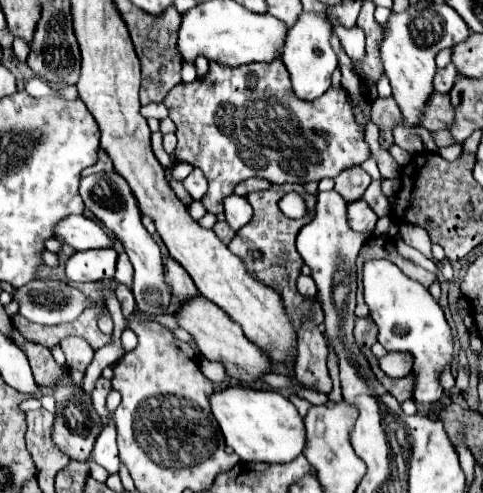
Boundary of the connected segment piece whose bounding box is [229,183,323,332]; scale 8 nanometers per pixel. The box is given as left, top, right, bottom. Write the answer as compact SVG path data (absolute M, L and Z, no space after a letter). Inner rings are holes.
M273 184L269 190L259 190L259 192L247 194L247 200L249 200L249 204L251 204L253 210L255 210L255 216L253 216L253 220L251 220L249 224L245 224L245 226L235 234L235 238L233 238L231 244L229 244L229 250L245 262L247 272L249 272L253 278L257 278L257 282L261 282L261 284L273 288L273 290L281 296L287 314L293 316L291 320L293 320L295 332L301 328L301 322L303 322L304 318L310 318L316 325L321 324L321 322L323 322L323 311L319 303L311 298L303 298L303 296L295 290L295 280L297 280L297 276L301 274L301 266L303 266L303 260L301 260L301 256L299 256L299 252L297 252L297 248L295 248L295 238L297 238L301 226L305 226L305 224L309 223L314 217L317 200L316 194L309 194L301 184ZM291 190L299 192L299 194L307 200L307 204L309 204L311 214L309 213L307 218L303 218L303 220L289 220L289 218L285 218L285 216L281 214L279 206L277 206L279 198L281 198L285 192L291 192ZM253 252L259 252L261 258L253 258Z

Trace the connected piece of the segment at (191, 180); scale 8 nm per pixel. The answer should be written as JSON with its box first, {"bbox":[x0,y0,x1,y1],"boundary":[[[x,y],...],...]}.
{"bbox":[183,168,207,200],"boundary":[[[195,168],[195,170],[183,180],[183,186],[185,186],[185,190],[187,190],[195,200],[201,200],[203,194],[205,194],[205,190],[207,190],[207,180],[205,180],[203,172]]]}

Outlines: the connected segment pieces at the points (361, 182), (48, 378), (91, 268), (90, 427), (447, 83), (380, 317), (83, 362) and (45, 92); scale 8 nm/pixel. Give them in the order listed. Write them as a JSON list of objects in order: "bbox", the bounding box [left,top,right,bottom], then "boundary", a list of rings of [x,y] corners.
[{"bbox":[335,166,369,202],"boundary":[[[361,166],[343,170],[335,178],[335,190],[345,198],[345,202],[355,202],[357,198],[361,198],[367,186],[369,186],[369,174]]]},{"bbox":[12,330,65,386],"boundary":[[[17,330],[12,332],[12,340],[26,353],[37,386],[53,386],[63,376],[65,368],[55,364],[53,356],[47,348],[27,342]]]},{"bbox":[65,248,117,282],"boundary":[[[113,248],[75,252],[65,262],[65,276],[71,282],[95,282],[103,278],[113,278],[117,252]]]},{"bbox":[53,380,101,462],"boundary":[[[59,380],[53,388],[55,398],[55,422],[53,422],[53,442],[61,452],[65,452],[71,460],[85,462],[93,450],[93,444],[101,432],[101,416],[95,412],[91,396],[81,390],[81,384],[73,384],[71,380]]]},{"bbox":[433,64,457,94],"boundary":[[[449,64],[443,70],[437,70],[435,80],[433,80],[433,88],[441,94],[449,94],[449,90],[455,84],[455,78],[457,78],[457,68],[453,64]]]},{"bbox":[363,260,453,404],"boundary":[[[369,260],[363,266],[363,296],[365,304],[369,306],[369,314],[379,328],[379,342],[387,352],[409,352],[413,356],[413,372],[419,374],[419,384],[415,384],[413,398],[419,404],[433,404],[439,402],[443,396],[443,388],[439,384],[441,372],[451,366],[453,362],[453,338],[451,326],[447,324],[439,302],[431,296],[431,292],[419,284],[417,280],[407,278],[393,262],[389,260]]]},{"bbox":[59,338,95,372],"boundary":[[[65,338],[59,346],[65,352],[67,368],[75,368],[79,372],[85,372],[87,370],[87,366],[93,360],[95,350],[89,344],[85,344],[83,338]]]},{"bbox":[25,76,53,96],"boundary":[[[33,76],[25,82],[25,92],[31,96],[49,96],[53,92],[53,88],[47,82],[43,82],[41,78]]]}]

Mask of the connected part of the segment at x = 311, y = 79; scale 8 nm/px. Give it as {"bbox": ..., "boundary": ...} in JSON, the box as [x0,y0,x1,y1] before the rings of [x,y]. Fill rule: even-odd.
{"bbox":[283,12,337,100],"boundary":[[[303,12],[285,38],[283,64],[289,70],[293,92],[301,100],[315,100],[331,86],[331,74],[337,68],[337,54],[331,48],[331,32],[331,22],[325,14]]]}

